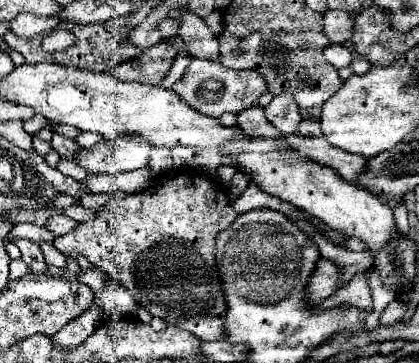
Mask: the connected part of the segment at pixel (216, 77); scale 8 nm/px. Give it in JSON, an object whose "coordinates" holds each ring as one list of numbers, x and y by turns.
{"coordinates":[[193,58,191,64,187,66,183,78,179,82,175,82,171,88,193,110,199,110,201,114,207,114,211,118,219,118,225,112,239,114,241,110,257,104,261,94,267,90,267,82,255,70,231,70,231,68,225,68,221,62,209,62,209,60]]}

